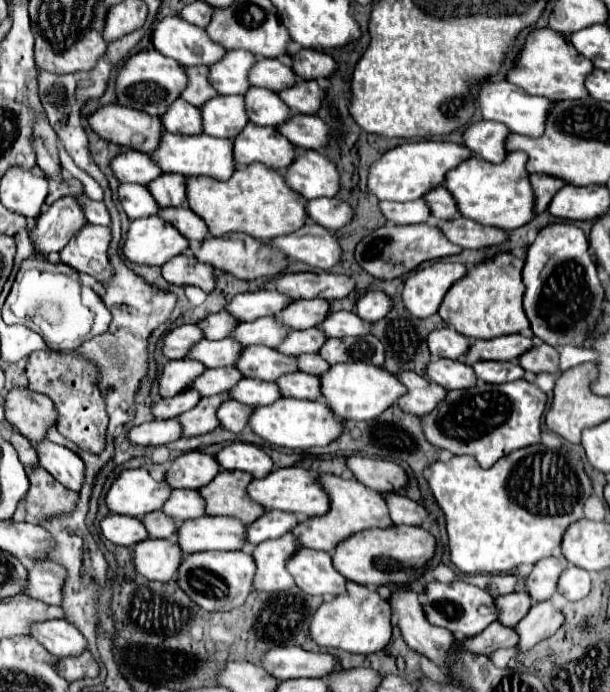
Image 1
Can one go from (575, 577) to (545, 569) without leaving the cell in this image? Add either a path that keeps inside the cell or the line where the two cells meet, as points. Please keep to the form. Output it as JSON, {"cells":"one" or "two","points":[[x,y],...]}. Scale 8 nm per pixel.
{"cells":"two","points":[[557,587],[559,575],[565,570],[566,566]]}

